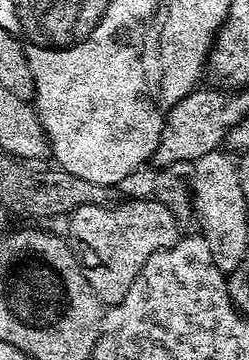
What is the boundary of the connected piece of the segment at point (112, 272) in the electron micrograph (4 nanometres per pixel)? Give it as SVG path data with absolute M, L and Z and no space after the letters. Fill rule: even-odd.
M155 197L147 198L132 199L129 203L120 201L107 207L82 205L82 209L72 212L67 220L69 223L66 238L72 245L76 259L84 266L86 281L90 281L90 289L94 289L98 301L103 303L105 308L118 305L122 297L126 297L130 285L134 285L134 277L138 277L142 265L146 265L146 261L154 257L154 253L174 246L182 238L181 224L177 223L170 209L166 209L166 205L162 205Z

